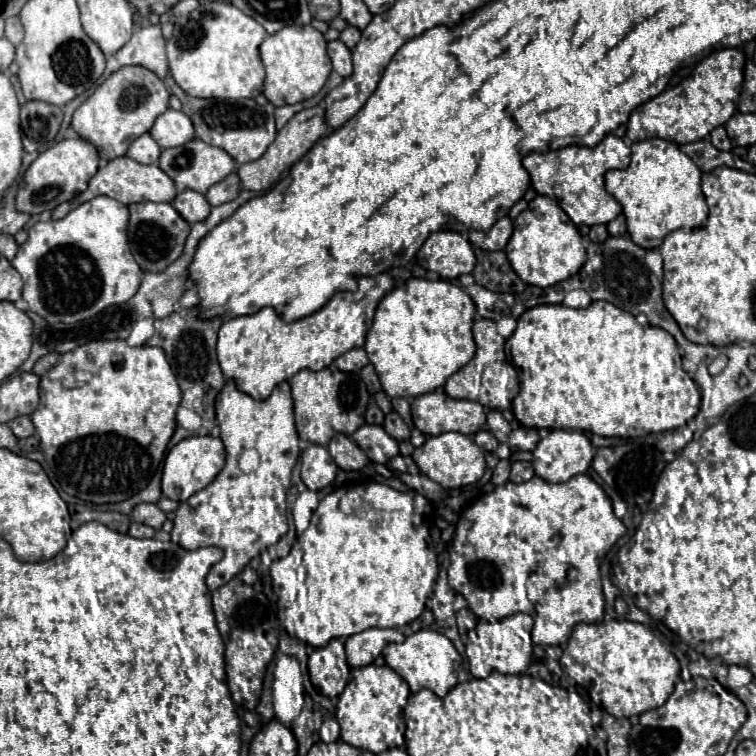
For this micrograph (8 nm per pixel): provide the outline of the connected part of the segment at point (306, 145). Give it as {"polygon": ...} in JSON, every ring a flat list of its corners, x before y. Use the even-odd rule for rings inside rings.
{"polygon":[[315,105,315,107,309,107,309,109,303,109,299,111,275,137,275,141,267,147,265,155,261,155,261,159,257,161,251,161,251,163,245,163,239,167,239,179,241,179,241,185,243,189,251,189,251,191,267,191,277,179,279,175,289,169,297,159,301,159,315,143,317,139,321,139,325,133,329,131,327,127,327,121,325,121,325,109,321,105]]}

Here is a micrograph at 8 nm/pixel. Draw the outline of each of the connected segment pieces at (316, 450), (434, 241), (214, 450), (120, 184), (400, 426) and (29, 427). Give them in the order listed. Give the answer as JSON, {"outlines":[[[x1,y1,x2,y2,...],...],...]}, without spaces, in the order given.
{"outlines":[[[309,445,301,453,301,479,311,491,319,491,333,483,337,475,337,465,333,463,327,447]],[[437,231,437,233,431,233,427,237,427,241,423,243,423,247,417,253,417,261,419,261,419,265,423,269,435,271,443,279,453,281,459,275,473,271,473,267,475,267,475,253,473,253,471,243,461,233,457,233,457,231]],[[211,435,187,437,179,441,165,457,163,479,161,479,163,495,173,501,189,499,193,493,207,487,217,477,217,473,223,469,223,465,225,465,225,447,219,437,211,437]],[[123,155,123,157,117,157,117,159,111,159,107,161,103,167,99,167,97,175,89,181,89,187,85,193,77,195,73,201,67,201,67,203,61,203,55,211,53,211,53,219,61,219,65,217,71,209,79,207,81,203,97,197,97,195,107,195,111,199,117,199,119,203,125,203,125,205,131,205,131,203,141,203,141,201,173,201,175,195,177,195,177,189,175,189,175,183,167,177,165,171,159,169,159,165,143,165,143,163,137,163,135,159]],[[391,411,391,413,385,417,383,427,385,427,385,431,387,431,393,439,397,439,397,441,407,441,407,439,409,439,409,427,405,425,405,421,403,421,395,411]],[[17,417,9,423,11,431,15,433,15,437,31,437,35,433,35,427,33,427,33,421,29,417]]]}

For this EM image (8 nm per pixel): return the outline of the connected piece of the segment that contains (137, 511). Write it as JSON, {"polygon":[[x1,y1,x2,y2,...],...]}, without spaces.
{"polygon":[[141,503,133,509,131,513,133,521,135,523,143,523,143,525,149,525,153,527,155,531,159,531,163,527,163,521,165,521,165,513,155,505,155,503]]}

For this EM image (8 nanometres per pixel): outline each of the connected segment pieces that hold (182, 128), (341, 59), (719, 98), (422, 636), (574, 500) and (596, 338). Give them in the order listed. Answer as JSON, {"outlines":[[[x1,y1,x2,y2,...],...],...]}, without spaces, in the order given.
{"outlines":[[[167,109,163,115,159,115,149,133,161,149,181,147,195,137,191,119,183,111,175,109]],[[331,41,327,45,327,53,331,57,333,69,341,75,341,77,349,77,353,73,353,63,351,63,351,51,349,47,345,47,345,43,341,41]],[[719,49,707,55,705,59,699,61,692,73,683,79,679,84,667,88,661,95,653,97,651,101,643,103,637,107,627,123,627,137,631,141,643,141,643,139,667,139,673,143,693,143,703,137,707,137,715,127,721,127,729,121,729,117,737,111,739,103,739,93,743,85,743,65,745,65,745,55,741,49]],[[421,629,409,635,403,643,389,643,383,649,383,657,387,665,407,681,411,693,417,693,419,689,429,689,435,695,445,697,447,691,457,685,455,671,461,663,461,655,443,633,437,633,433,629]],[[537,475,519,485,507,481,491,493,485,493,459,515,453,545,449,549,449,585,467,599,469,609,477,617,499,621,513,613,527,613,535,621,531,631,533,643,565,645,577,623,603,621,605,599,599,563,625,531,605,491,587,475,575,475,567,483,547,483]],[[593,301,589,307,585,309,571,309,565,305,537,305,529,311,525,311,519,319,517,319,517,329,513,331,513,335,506,340,505,349,508,355,511,355,511,360,516,368,521,371,521,391,513,399,511,409,513,414,521,425,531,427,531,429,577,429,577,431,589,431,601,437,645,437,649,433,661,433,661,431,669,431,669,429,677,429,683,427,691,417,695,417,699,403,701,403,701,393,699,387,695,385,695,381,683,371,681,367,681,355,677,349,675,339,661,327,651,327,651,325,639,325,637,319,607,303,607,301]]]}

